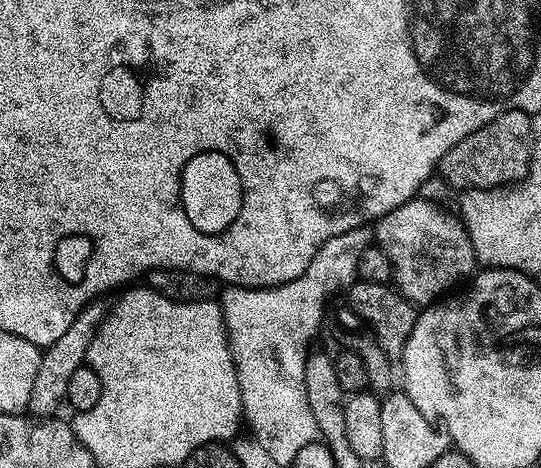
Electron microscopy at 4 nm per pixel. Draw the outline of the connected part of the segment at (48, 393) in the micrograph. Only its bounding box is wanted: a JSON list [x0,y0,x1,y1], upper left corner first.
[27,300,108,419]

